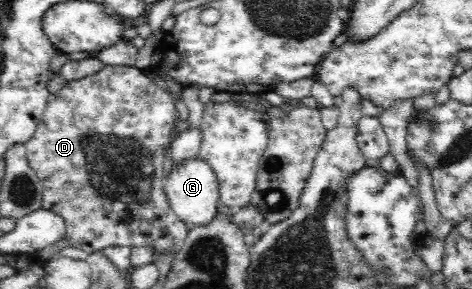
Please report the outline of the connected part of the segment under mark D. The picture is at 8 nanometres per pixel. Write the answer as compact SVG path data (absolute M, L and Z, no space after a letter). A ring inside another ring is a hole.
M105 65L91 76L79 80L66 81L64 87L55 94L48 96L47 109L37 125L33 136L24 144L28 165L35 171L43 185L41 207L47 211L55 212L65 221L66 233L64 238L70 246L83 250L88 255L100 252L111 246L129 246L131 249L138 246L149 246L155 249L155 258L165 255L180 246L187 236L189 226L177 218L175 211L171 209L164 191L163 160L165 153L170 148L175 133L175 123L178 120L178 112L173 97L169 92L153 83L144 71L133 66L109 66Z

